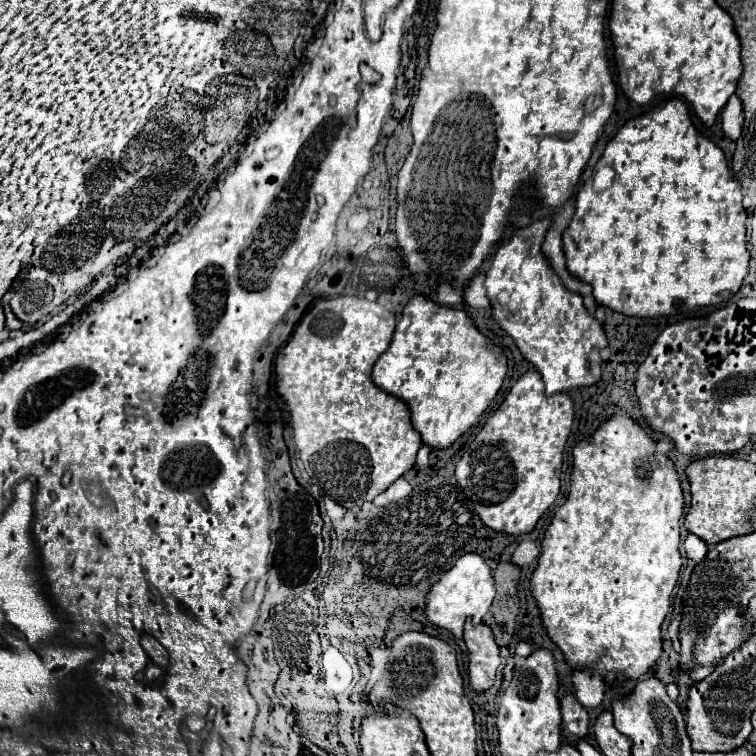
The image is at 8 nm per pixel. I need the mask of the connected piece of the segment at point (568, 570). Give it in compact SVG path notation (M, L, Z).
M619 413L619 415L611 417L609 421L601 423L601 427L593 433L591 439L581 441L573 449L573 471L571 471L569 497L567 497L565 505L559 507L549 529L545 531L537 569L531 575L531 593L537 601L539 611L541 611L543 627L547 629L549 639L565 655L567 665L571 665L573 669L595 671L603 679L609 673L621 673L625 679L639 679L655 665L655 661L661 655L661 623L667 617L671 591L677 585L679 569L681 569L681 553L679 553L679 519L681 517L683 517L683 489L679 483L679 475L675 471L675 465L671 463L671 459L667 455L661 455L655 451L655 441L647 435L647 431L643 427L639 427L625 413Z

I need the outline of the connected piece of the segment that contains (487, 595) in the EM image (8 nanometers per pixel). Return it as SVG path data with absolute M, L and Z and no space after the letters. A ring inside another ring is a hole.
M467 553L457 563L441 575L441 579L431 585L427 599L425 599L425 617L435 627L447 629L455 635L455 639L463 639L463 625L471 617L471 623L481 623L481 617L489 611L495 597L493 575L491 569L485 565L481 555Z

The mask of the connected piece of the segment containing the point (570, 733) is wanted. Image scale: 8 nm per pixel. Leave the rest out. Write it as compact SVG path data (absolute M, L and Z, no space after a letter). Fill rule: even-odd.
M563 695L561 699L561 715L563 715L563 737L575 737L575 739L565 739L569 745L575 747L579 739L585 737L589 717L587 709L581 707L575 699L575 695Z

